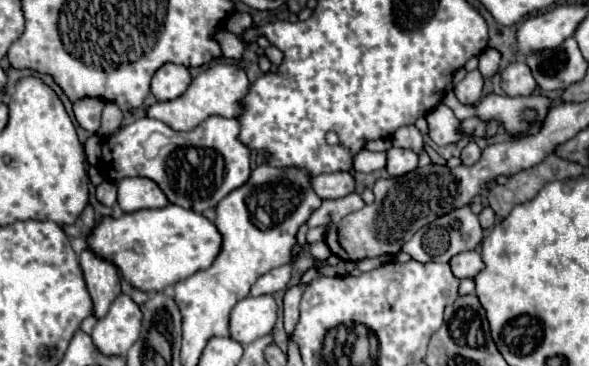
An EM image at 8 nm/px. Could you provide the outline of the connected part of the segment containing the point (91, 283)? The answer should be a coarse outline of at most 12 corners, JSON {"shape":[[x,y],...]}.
{"shape":[[80,252],[80,266],[94,302],[96,318],[106,316],[120,294],[118,268]]}

